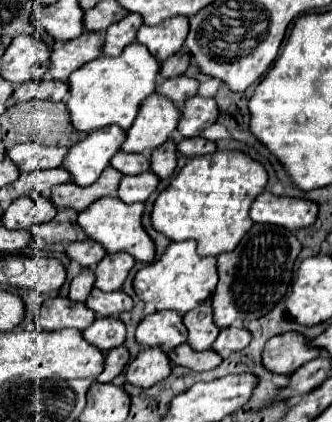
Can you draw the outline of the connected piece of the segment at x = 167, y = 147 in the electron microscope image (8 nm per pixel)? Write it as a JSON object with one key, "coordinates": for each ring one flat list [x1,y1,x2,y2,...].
{"coordinates":[[167,141,163,143,159,149,155,149,149,157,151,163,151,171,159,177,159,179,167,179,173,175,173,169,177,165,177,153,175,153,175,143]]}

